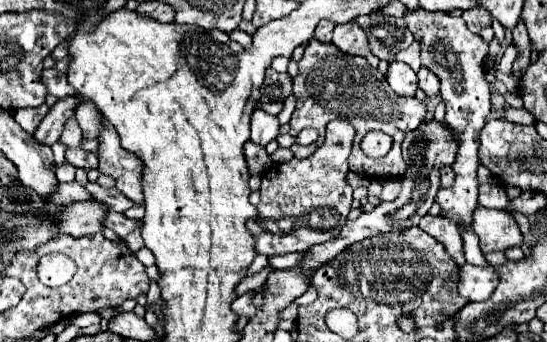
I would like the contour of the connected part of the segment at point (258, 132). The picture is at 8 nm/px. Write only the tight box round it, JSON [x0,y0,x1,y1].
[250,109,280,147]

